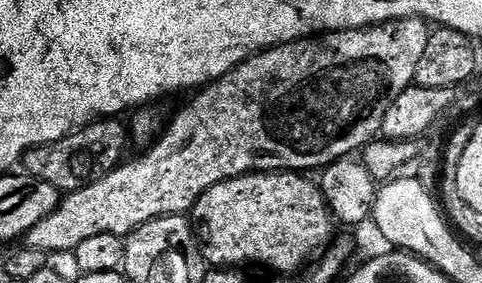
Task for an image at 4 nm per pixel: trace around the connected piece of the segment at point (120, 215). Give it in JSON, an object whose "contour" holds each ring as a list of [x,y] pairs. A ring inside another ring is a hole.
{"contour":[[[414,16],[404,20],[390,20],[384,24],[372,24],[369,28],[343,28],[340,32],[316,34],[306,40],[278,44],[275,48],[267,48],[263,52],[255,53],[248,60],[242,60],[237,67],[229,70],[229,74],[225,74],[214,84],[198,89],[190,97],[190,99],[192,98],[191,105],[181,109],[172,118],[171,125],[164,132],[162,129],[158,139],[144,151],[148,151],[144,156],[139,156],[136,160],[128,159],[109,174],[105,174],[105,178],[101,178],[76,192],[66,193],[60,199],[59,205],[45,218],[41,218],[41,222],[37,222],[37,226],[33,226],[27,232],[26,247],[48,254],[54,254],[54,252],[71,254],[74,253],[77,246],[81,246],[81,242],[93,238],[96,234],[117,234],[126,238],[141,226],[145,226],[145,222],[153,222],[157,218],[165,218],[166,216],[181,216],[190,213],[191,209],[195,207],[195,203],[201,198],[201,194],[205,194],[210,188],[226,180],[236,180],[239,176],[249,176],[257,172],[298,172],[303,174],[308,171],[306,168],[322,170],[332,164],[334,160],[342,160],[358,153],[382,133],[385,110],[389,110],[389,106],[395,101],[397,94],[401,94],[405,89],[415,84],[417,66],[421,63],[421,57],[425,55],[425,46],[429,46],[432,31],[432,25],[428,21],[420,20],[419,17]]]}

